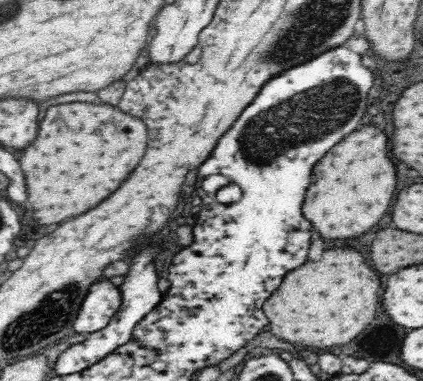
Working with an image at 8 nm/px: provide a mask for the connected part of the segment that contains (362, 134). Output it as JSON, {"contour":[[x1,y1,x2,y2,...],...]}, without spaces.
{"contour":[[364,124,340,140,312,168,304,196,304,216,324,238,350,238,366,232,390,208,398,170,390,158,388,134,374,124]]}

